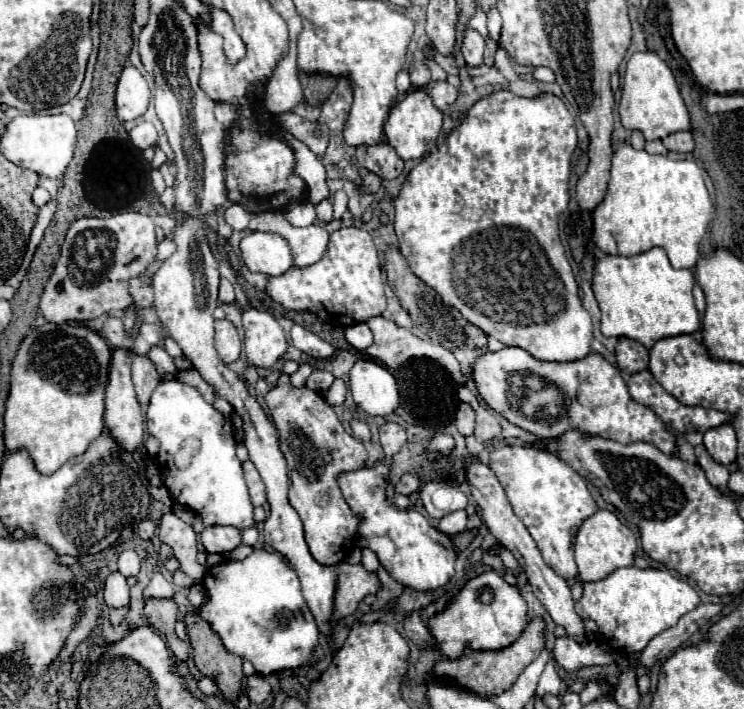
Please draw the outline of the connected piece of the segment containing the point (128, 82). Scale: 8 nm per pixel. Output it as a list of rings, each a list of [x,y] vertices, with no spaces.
[[[127,65],[119,77],[117,97],[115,97],[119,121],[127,123],[139,119],[147,111],[149,97],[151,97],[151,89],[145,77],[133,65]]]

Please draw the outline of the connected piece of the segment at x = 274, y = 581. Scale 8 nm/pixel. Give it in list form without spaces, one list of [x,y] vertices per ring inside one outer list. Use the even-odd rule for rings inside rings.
[[[255,549],[243,561],[225,561],[211,569],[207,569],[203,577],[203,587],[207,591],[207,603],[199,609],[199,615],[211,623],[211,627],[223,639],[227,651],[237,653],[241,659],[253,663],[259,675],[271,675],[285,669],[297,669],[305,665],[311,657],[315,647],[319,645],[319,631],[315,619],[301,595],[301,585],[295,569],[287,563],[283,555],[277,551]]]

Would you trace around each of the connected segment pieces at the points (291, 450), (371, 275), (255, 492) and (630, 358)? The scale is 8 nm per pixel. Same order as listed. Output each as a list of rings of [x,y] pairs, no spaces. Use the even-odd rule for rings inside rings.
[[[281,373],[277,385],[265,395],[271,421],[279,435],[281,451],[289,469],[289,503],[299,513],[305,529],[305,541],[311,555],[323,565],[343,561],[353,545],[353,535],[361,519],[345,503],[337,479],[345,471],[363,469],[367,451],[359,439],[349,435],[339,423],[333,407],[317,391],[293,387],[287,373]],[[291,443],[299,443],[293,447]]]
[[[343,227],[331,233],[327,255],[311,267],[291,267],[279,277],[267,277],[267,295],[285,309],[313,311],[331,325],[363,323],[385,311],[385,293],[381,263],[371,235],[361,227]]]
[[[251,461],[243,463],[243,471],[245,471],[245,481],[247,481],[247,487],[249,487],[251,503],[255,507],[257,505],[265,505],[267,495],[265,495],[265,485],[263,485],[263,479],[261,479],[259,471],[255,471],[255,465]]]
[[[619,337],[617,339],[617,347],[615,347],[615,359],[617,359],[617,365],[623,371],[637,373],[637,371],[647,369],[647,365],[649,365],[649,351],[641,343],[637,343],[633,339]]]

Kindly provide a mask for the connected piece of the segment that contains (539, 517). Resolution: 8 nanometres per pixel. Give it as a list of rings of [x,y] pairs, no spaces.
[[[503,445],[489,453],[489,467],[495,471],[515,515],[525,523],[535,539],[545,563],[563,579],[577,577],[573,559],[573,541],[583,519],[595,513],[597,503],[591,497],[587,483],[557,455],[545,449]]]

